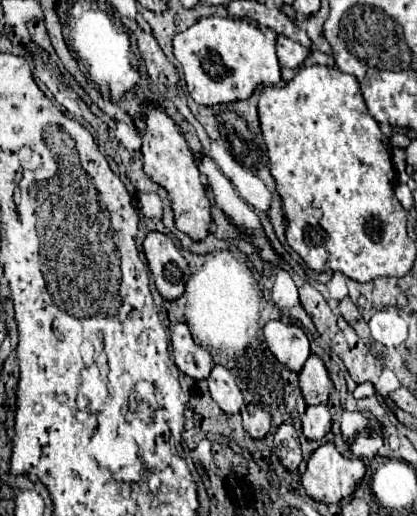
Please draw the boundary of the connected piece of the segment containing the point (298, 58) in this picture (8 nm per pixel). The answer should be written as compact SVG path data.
M283 35L277 37L277 57L281 67L297 69L307 59L307 55L309 55L309 49L303 47L299 41L293 41Z

